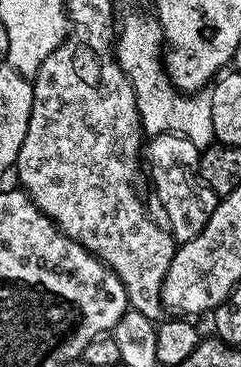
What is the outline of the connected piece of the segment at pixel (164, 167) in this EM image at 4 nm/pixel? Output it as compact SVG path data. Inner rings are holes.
M157 134L145 146L145 170L151 173L155 198L163 209L162 217L176 243L193 240L205 228L217 199L199 175L201 150L180 134ZM167 217L167 218L166 218Z

